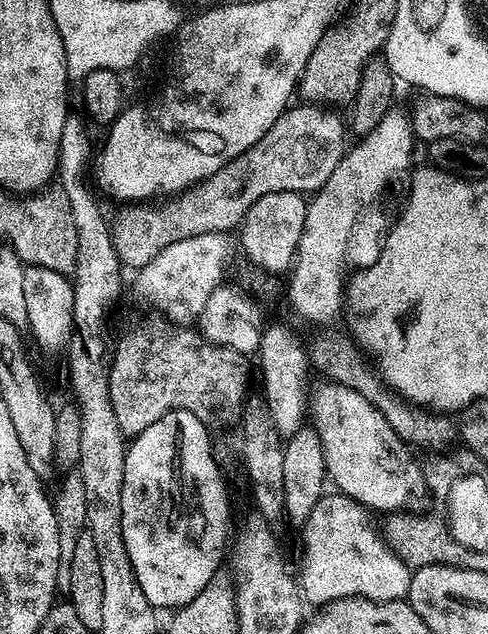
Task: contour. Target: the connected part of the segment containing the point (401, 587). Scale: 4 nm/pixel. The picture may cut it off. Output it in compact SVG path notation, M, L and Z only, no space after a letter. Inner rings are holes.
M326 493L316 502L315 508L301 524L302 531L302 579L300 575L300 591L307 604L321 605L337 599L360 597L375 599L376 602L406 599L410 593L411 568L399 562L386 546L385 542L370 528L367 508L341 493Z

